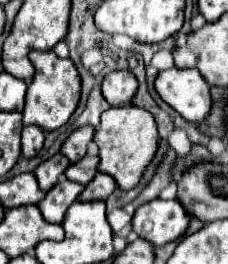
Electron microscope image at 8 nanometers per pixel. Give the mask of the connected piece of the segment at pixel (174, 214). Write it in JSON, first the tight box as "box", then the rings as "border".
{"box":[132,199,190,247],"border":[[[154,199],[136,209],[132,217],[132,231],[138,237],[150,241],[154,247],[160,247],[182,237],[188,229],[188,223],[190,217],[176,199]]]}

